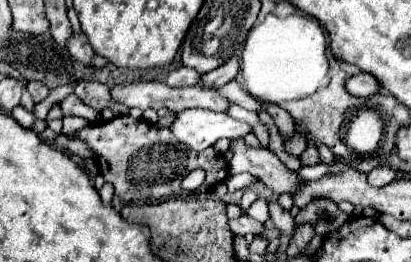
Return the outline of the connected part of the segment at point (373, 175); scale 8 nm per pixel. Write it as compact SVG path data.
M375 167L373 171L367 173L367 179L369 179L369 183L375 181L375 183L371 183L371 185L383 187L383 185L389 185L389 183L395 179L395 171L393 171L391 167Z

